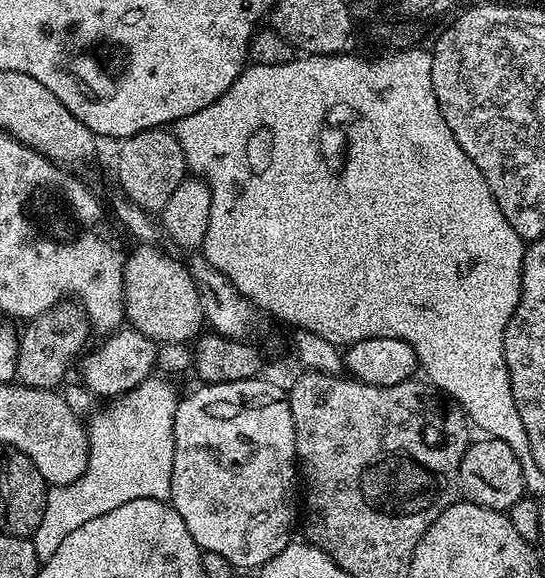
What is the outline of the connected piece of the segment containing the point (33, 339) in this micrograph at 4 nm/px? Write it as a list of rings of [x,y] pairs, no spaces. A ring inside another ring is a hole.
[[[65,299],[53,309],[31,318],[25,329],[19,330],[17,373],[19,384],[35,389],[56,389],[59,381],[68,373],[72,357],[79,358],[85,352],[90,326],[88,316],[75,300]]]

